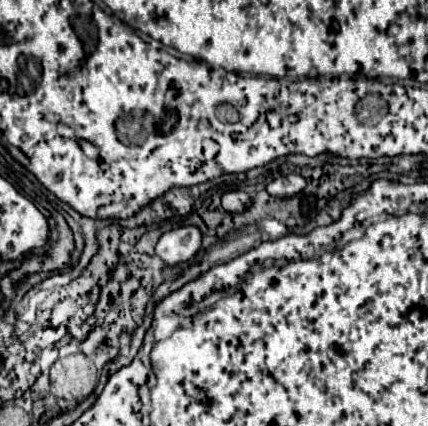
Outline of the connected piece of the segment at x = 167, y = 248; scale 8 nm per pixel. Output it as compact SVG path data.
M180 226L162 234L156 244L156 254L164 260L164 264L174 266L190 260L202 244L202 232L196 226Z

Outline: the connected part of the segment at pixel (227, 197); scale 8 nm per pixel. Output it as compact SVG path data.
M242 190L222 194L222 208L226 212L242 212L250 204L250 196Z

